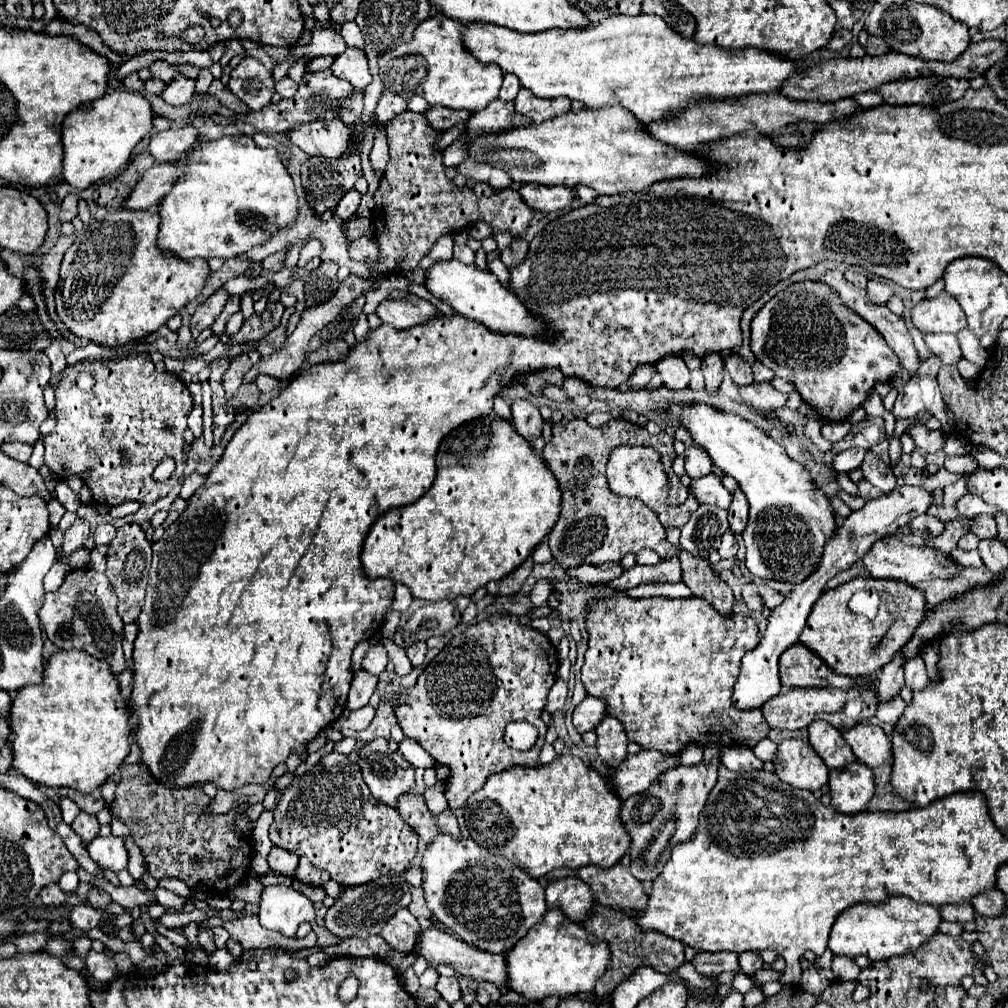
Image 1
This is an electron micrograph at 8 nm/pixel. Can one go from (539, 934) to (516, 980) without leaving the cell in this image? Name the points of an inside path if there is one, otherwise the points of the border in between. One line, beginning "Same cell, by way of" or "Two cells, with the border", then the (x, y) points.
Same cell, by way of (523, 956)

